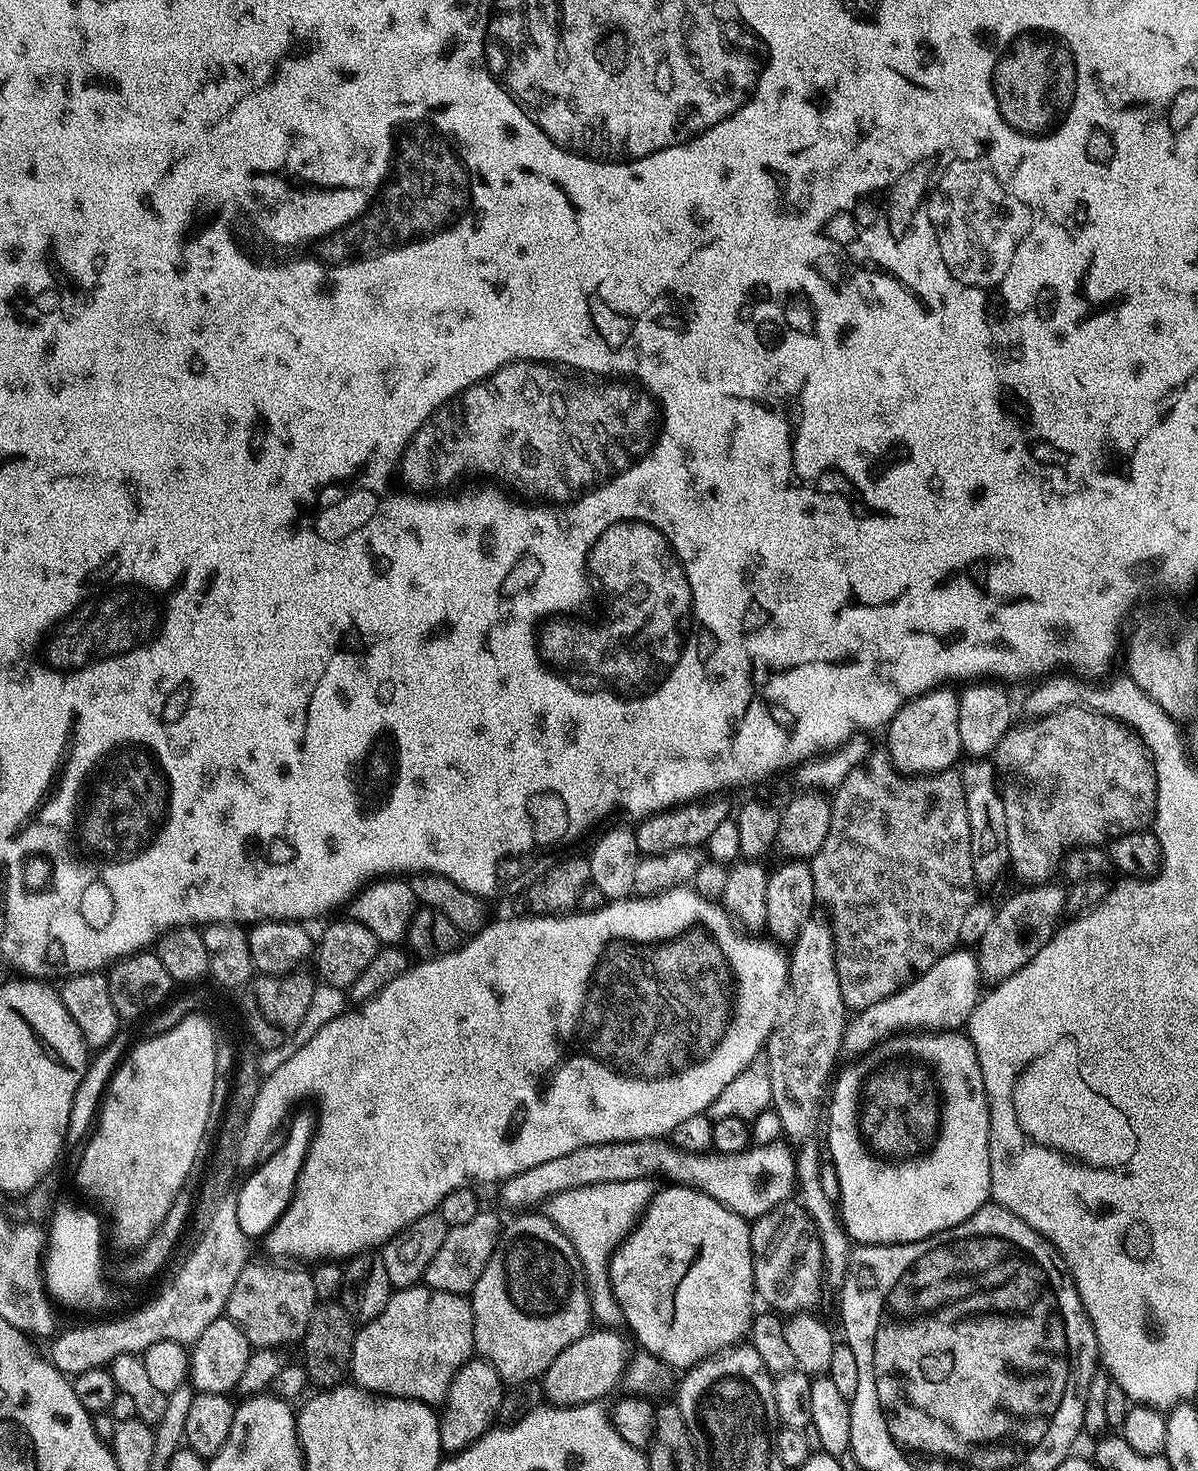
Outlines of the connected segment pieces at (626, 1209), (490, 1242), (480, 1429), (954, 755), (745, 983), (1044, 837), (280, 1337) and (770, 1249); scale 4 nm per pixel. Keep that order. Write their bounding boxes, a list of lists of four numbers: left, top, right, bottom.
[[542,1176,658,1326],[423,1210,502,1296],[440,1358,506,1454],[886,686,962,776],[247,886,778,1262],[990,708,1156,885],[226,1262,318,1349],[755,1206,832,1325]]

